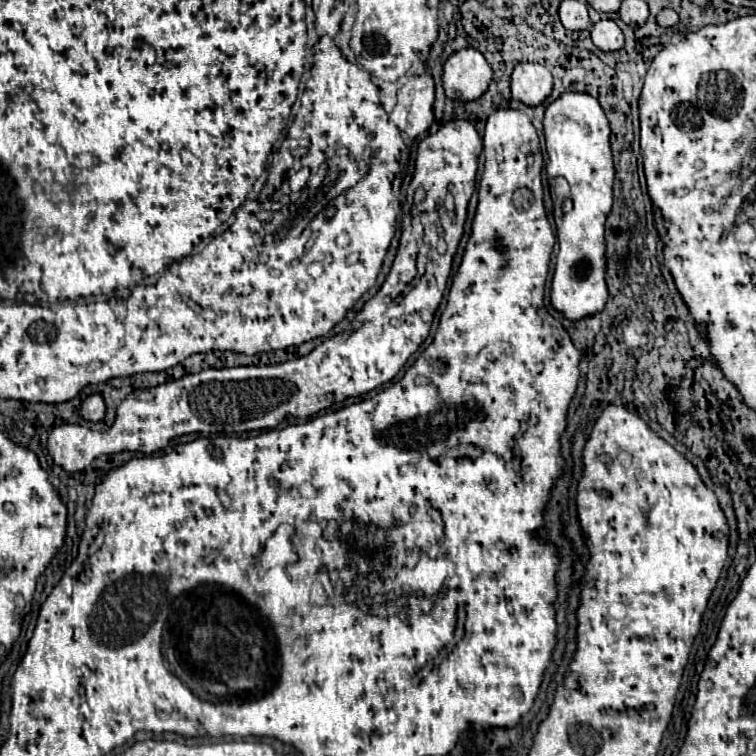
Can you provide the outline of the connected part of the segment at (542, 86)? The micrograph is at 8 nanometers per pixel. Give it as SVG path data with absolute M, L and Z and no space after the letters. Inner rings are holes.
M517 64L511 74L513 98L527 104L539 106L553 90L553 76L541 64Z

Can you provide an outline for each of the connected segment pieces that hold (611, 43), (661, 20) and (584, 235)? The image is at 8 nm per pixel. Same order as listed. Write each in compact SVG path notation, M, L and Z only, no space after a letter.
M603 18L599 20L597 24L593 24L593 30L591 30L591 38L593 38L593 44L597 48L601 48L603 52L615 52L615 50L621 50L623 48L623 32L621 28L609 20L609 18Z
M665 8L665 10L661 10L661 12L657 14L657 24L663 26L663 28L675 26L677 22L679 22L679 16L677 16L677 12L671 10L671 8Z
M565 92L545 110L543 118L547 142L547 174L563 176L569 182L571 202L563 206L563 218L557 222L559 254L551 282L551 304L567 320L575 322L593 316L605 308L605 220L613 206L613 154L609 144L609 120L597 98L579 92Z

